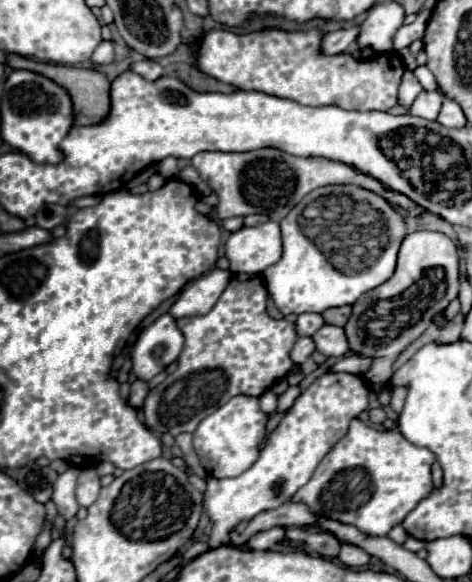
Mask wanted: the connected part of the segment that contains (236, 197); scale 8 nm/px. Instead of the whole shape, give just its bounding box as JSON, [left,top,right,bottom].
[192,148,422,220]

